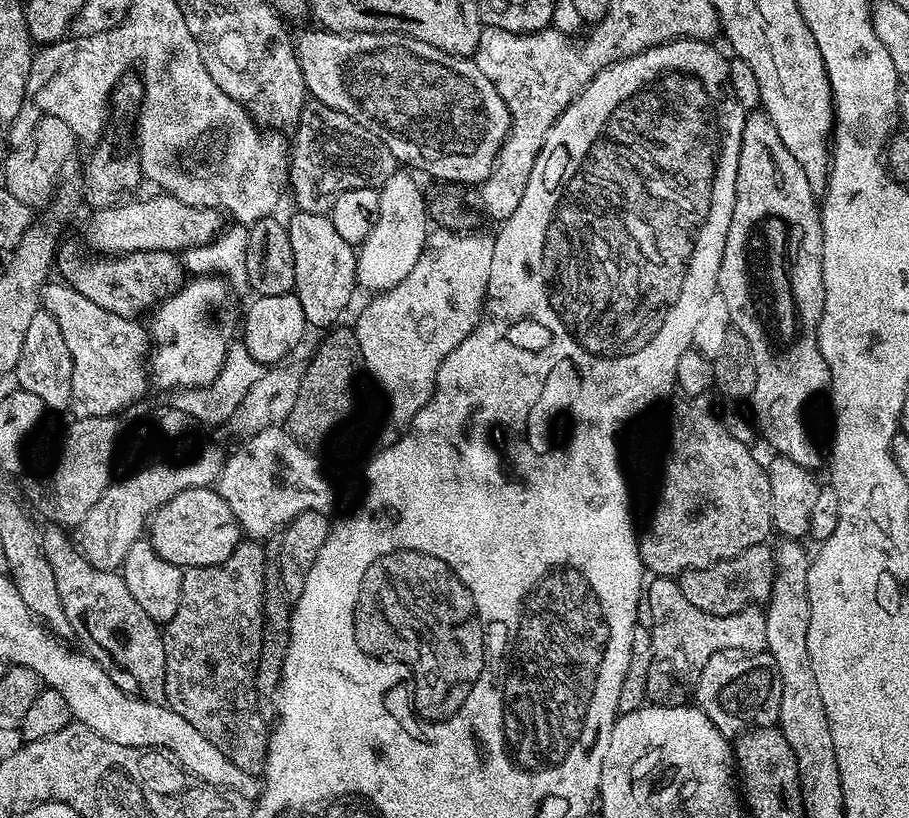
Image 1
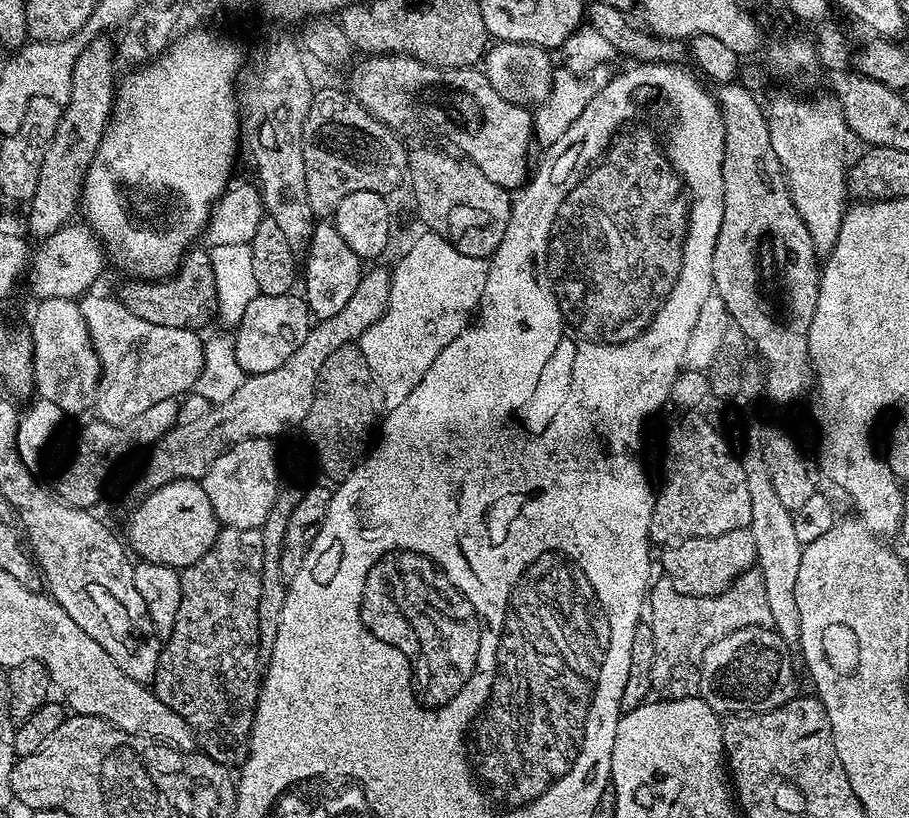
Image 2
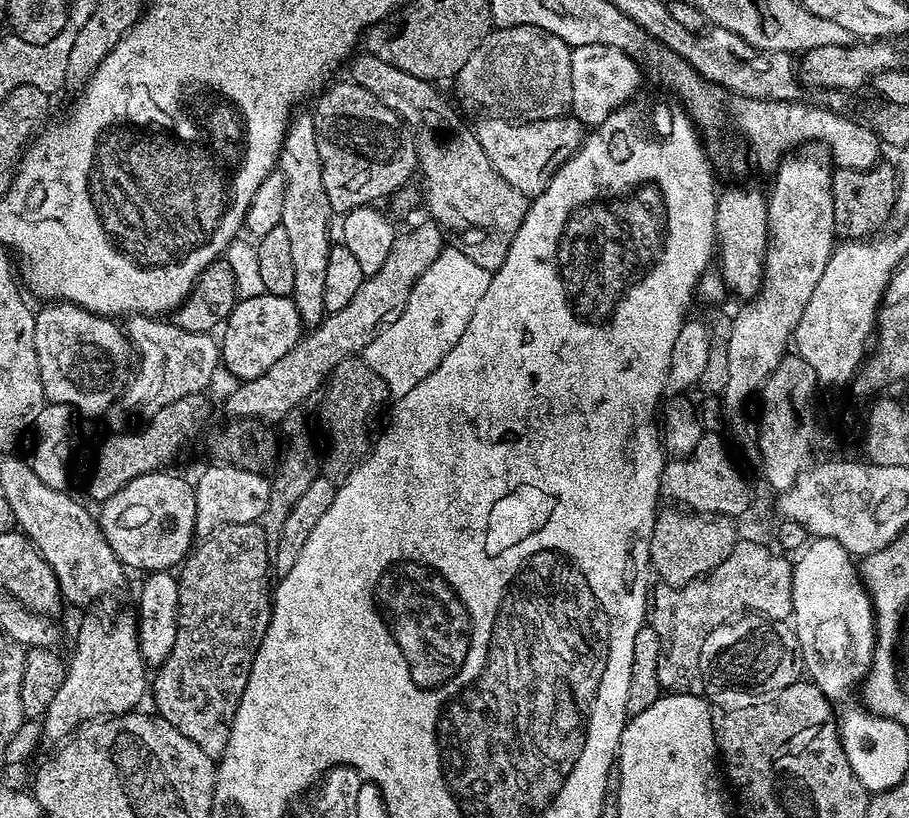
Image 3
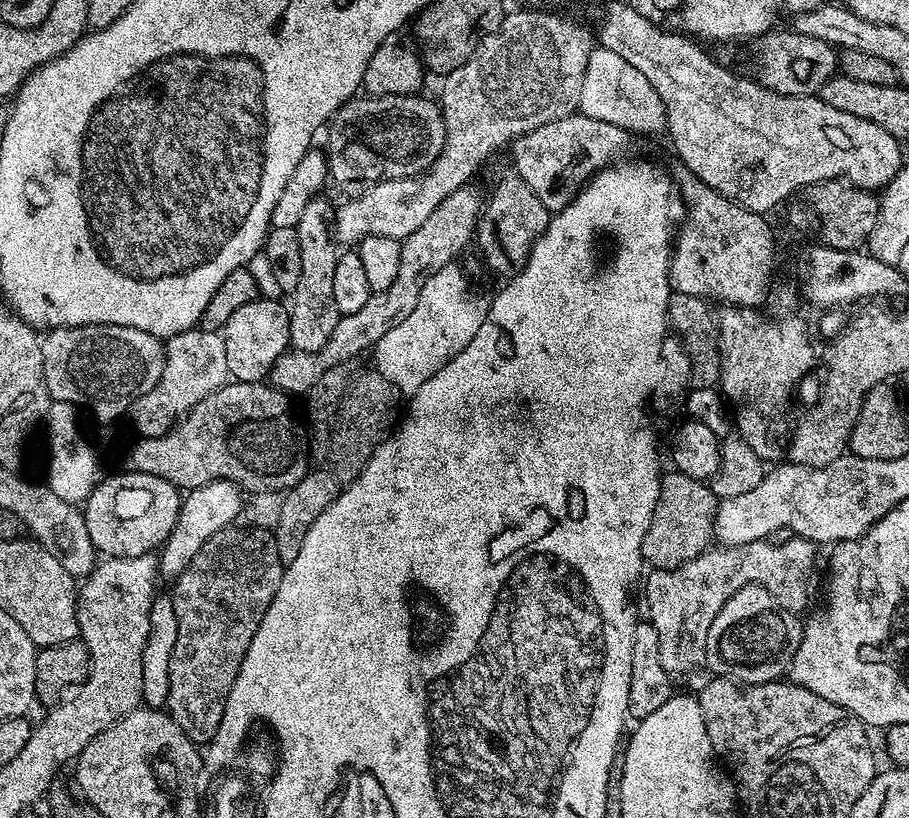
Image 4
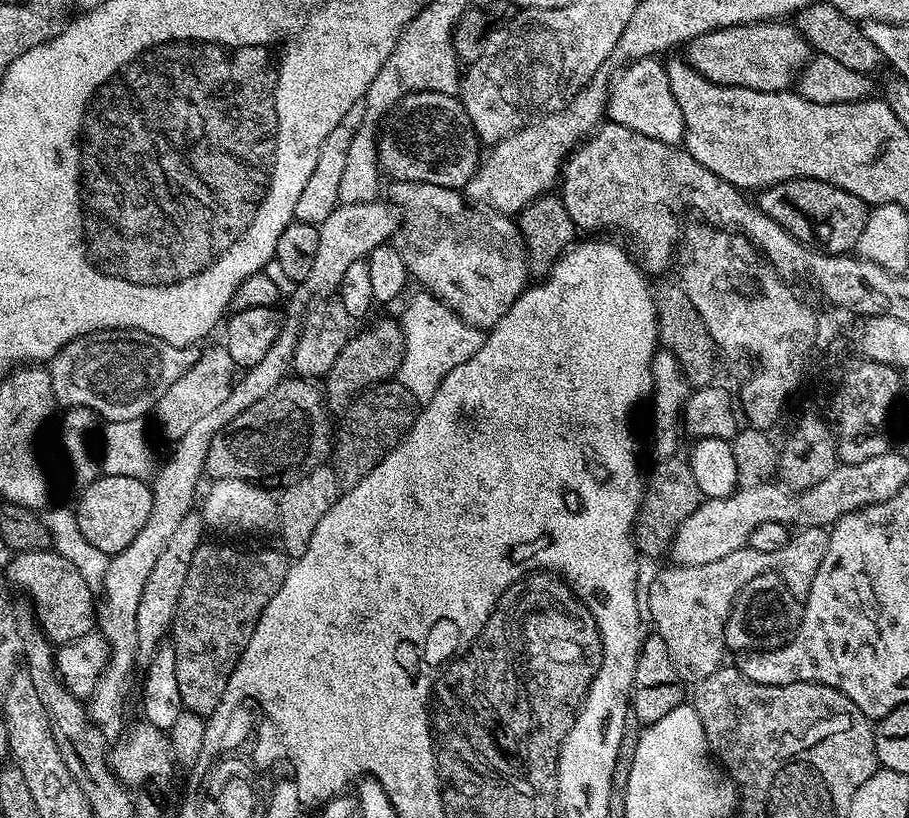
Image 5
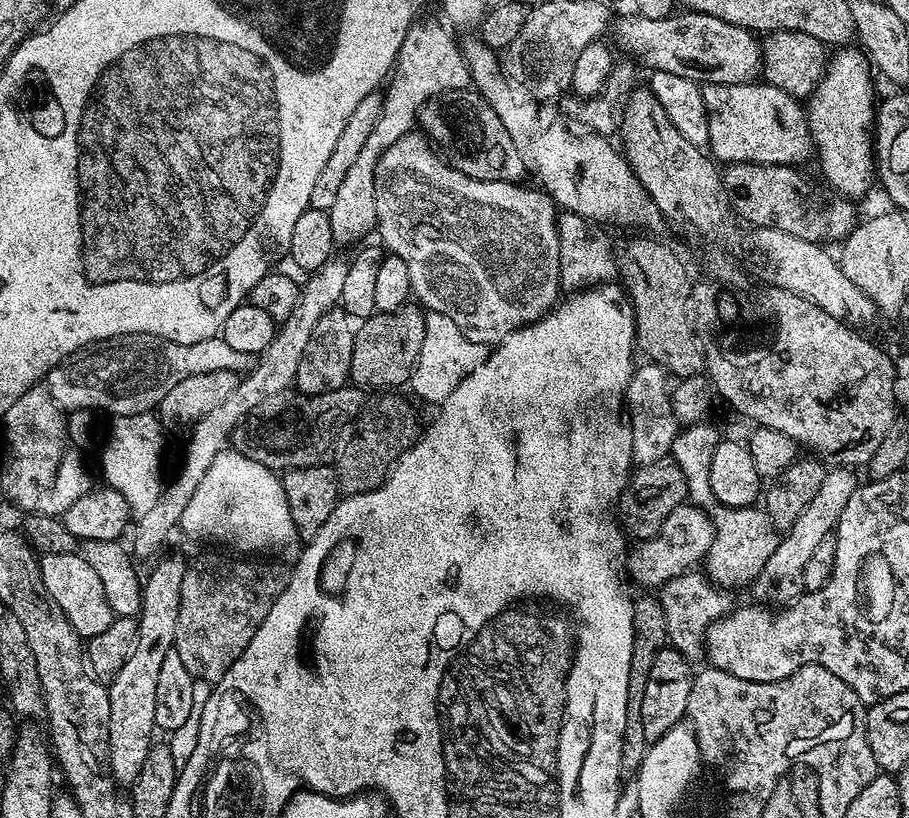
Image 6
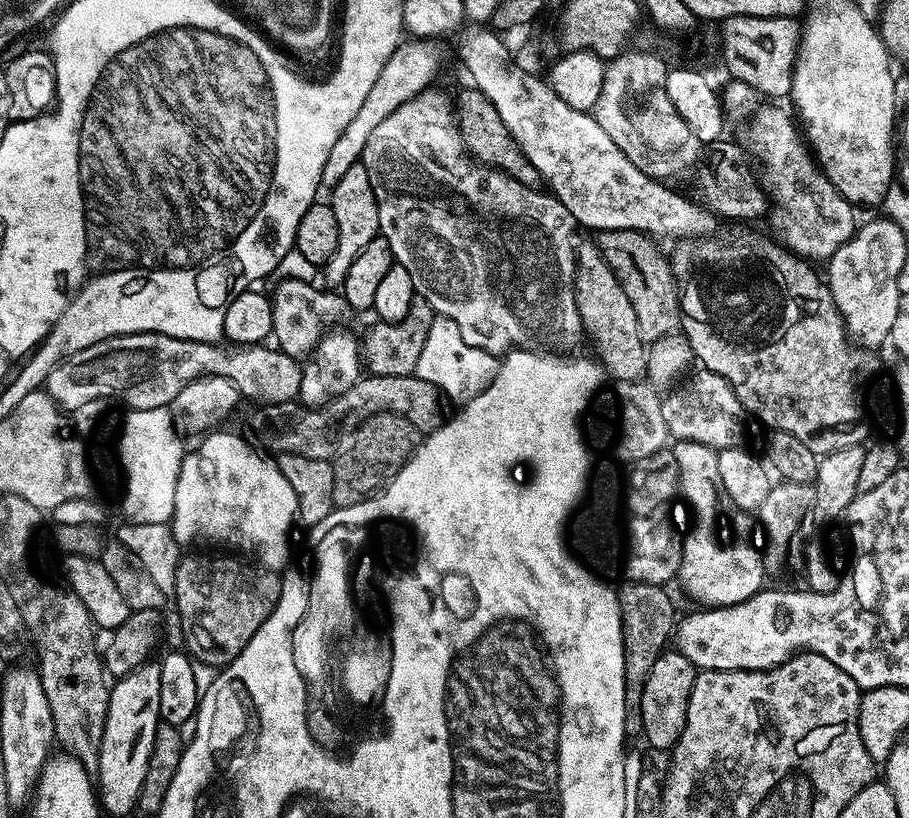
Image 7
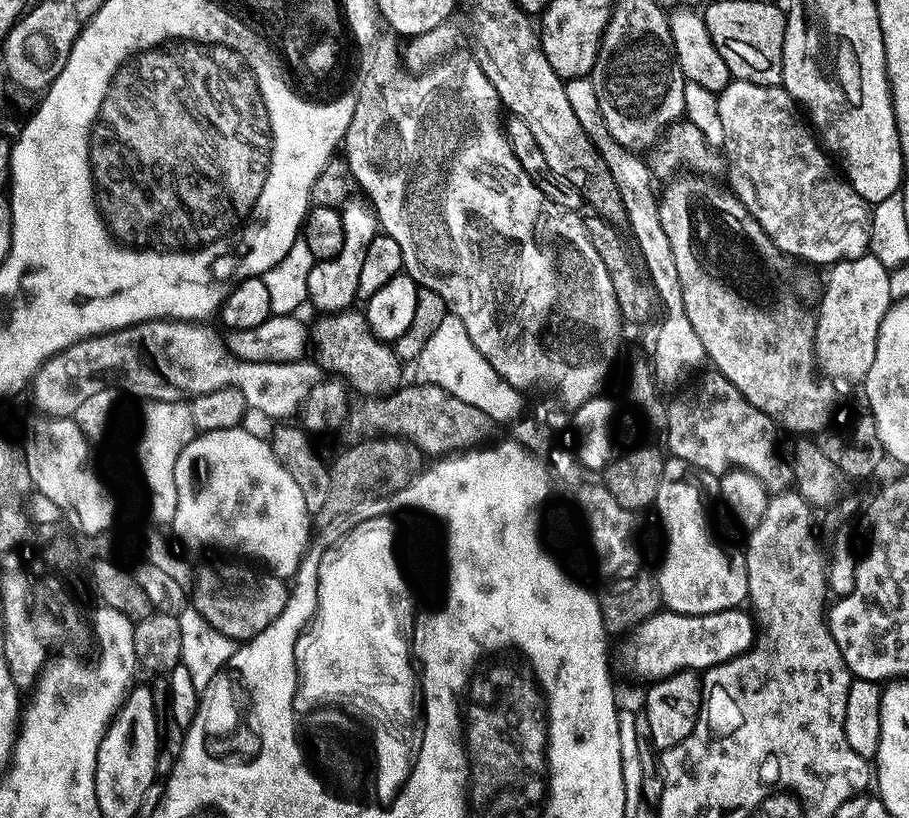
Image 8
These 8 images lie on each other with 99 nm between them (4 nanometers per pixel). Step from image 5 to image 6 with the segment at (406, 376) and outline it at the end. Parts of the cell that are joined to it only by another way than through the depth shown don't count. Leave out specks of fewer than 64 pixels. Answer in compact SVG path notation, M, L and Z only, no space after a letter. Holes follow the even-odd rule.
M425 311L424 318L425 338L416 365L412 368L410 387L412 386L426 403L439 406L452 393L454 386L458 386L458 382L466 378L466 374L475 370L483 360L487 360L489 349L478 342L470 342L470 338L466 338L466 334L462 334L462 330L458 330L458 326L450 322L450 318L446 318L446 314ZM452 356L456 356L456 360L452 360ZM448 360L452 360L452 364L448 364ZM444 368L460 368L460 376L452 372L452 380L448 380L448 372L444 372ZM444 380L448 380L448 384L444 384Z

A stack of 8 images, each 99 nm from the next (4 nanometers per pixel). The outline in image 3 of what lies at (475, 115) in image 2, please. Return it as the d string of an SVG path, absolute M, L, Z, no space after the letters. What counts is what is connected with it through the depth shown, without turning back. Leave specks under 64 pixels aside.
M495 114L483 118L485 120L474 124L474 131L482 150L486 150L486 158L490 158L490 166L494 166L514 190L529 198L535 198L548 185L549 175L565 164L586 139L585 125L564 116L527 122L513 122Z

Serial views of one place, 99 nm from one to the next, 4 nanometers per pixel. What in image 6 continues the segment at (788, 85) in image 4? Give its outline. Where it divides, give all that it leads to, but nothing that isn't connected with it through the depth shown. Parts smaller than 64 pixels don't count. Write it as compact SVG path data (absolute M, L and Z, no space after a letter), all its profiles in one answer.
M691 10L681 13L681 16L669 14L659 19L637 14L624 16L614 24L616 44L624 52L633 52L634 55L641 56L649 64L649 69L676 74L692 80L699 86L746 84L755 81L761 75L762 44L754 35L753 29L731 24L722 18L714 18L714 14Z

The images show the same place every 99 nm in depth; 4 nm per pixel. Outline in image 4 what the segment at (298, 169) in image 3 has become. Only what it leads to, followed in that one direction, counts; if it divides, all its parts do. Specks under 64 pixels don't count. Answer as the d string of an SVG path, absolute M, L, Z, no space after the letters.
M324 199L311 200L295 226L298 246L302 246L302 278L298 278L298 286L290 294L288 342L297 352L322 350L322 346L330 342L330 336L341 318L334 302L334 266L338 255L338 244L334 239L334 204Z

